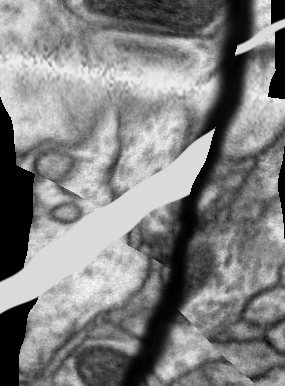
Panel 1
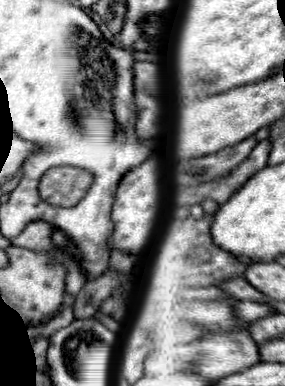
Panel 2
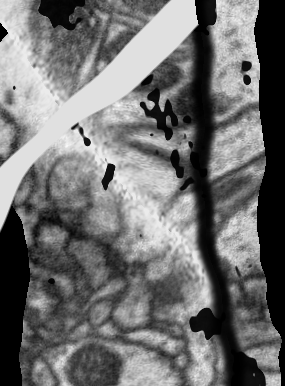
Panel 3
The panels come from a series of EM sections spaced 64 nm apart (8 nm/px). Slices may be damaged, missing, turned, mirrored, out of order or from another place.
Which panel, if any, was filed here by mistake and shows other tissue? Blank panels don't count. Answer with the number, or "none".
none

